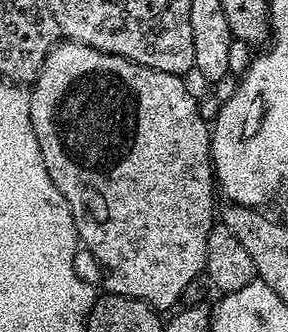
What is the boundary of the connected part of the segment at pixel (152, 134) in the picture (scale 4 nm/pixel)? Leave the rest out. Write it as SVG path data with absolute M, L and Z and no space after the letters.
M59 42L55 44L54 49L46 55L46 61L44 66L40 70L40 74L34 80L32 87L29 89L28 95L30 98L30 117L32 118L32 130L36 130L36 142L40 142L40 154L44 158L44 166L48 170L48 174L52 178L52 182L56 186L56 190L60 190L60 194L64 194L64 202L68 202L68 210L72 210L72 218L74 219L74 225L78 231L78 238L83 249L86 248L92 255L98 259L98 264L102 267L102 284L107 293L111 296L127 296L128 298L136 298L142 300L146 304L150 305L155 310L163 310L162 308L170 308L174 310L179 307L178 299L181 301L185 297L188 289L195 283L194 279L199 275L200 277L206 270L206 255L208 254L208 234L213 230L216 223L216 204L214 208L214 192L216 196L216 181L214 179L214 169L212 167L212 161L210 159L210 133L212 131L211 125L200 114L198 109L198 100L196 96L186 89L187 81L180 76L173 76L167 72L161 72L160 70L152 70L151 68L145 68L140 66L136 62L131 60L125 60L120 58L116 54L108 54L107 52L101 52L98 48L92 46L84 46L83 44L76 44L73 42Z

